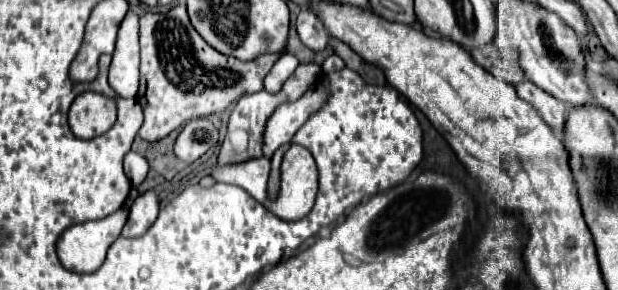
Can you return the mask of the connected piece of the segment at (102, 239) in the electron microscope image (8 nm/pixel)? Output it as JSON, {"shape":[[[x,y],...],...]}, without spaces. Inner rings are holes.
{"shape":[[[122,207],[105,219],[85,221],[85,223],[77,223],[77,225],[71,225],[69,229],[65,229],[57,241],[57,255],[59,255],[59,261],[63,263],[63,267],[69,271],[75,271],[75,273],[97,271],[105,261],[105,253],[107,253],[109,245],[121,235],[121,229],[127,221],[127,215],[129,215],[129,209]]]}

